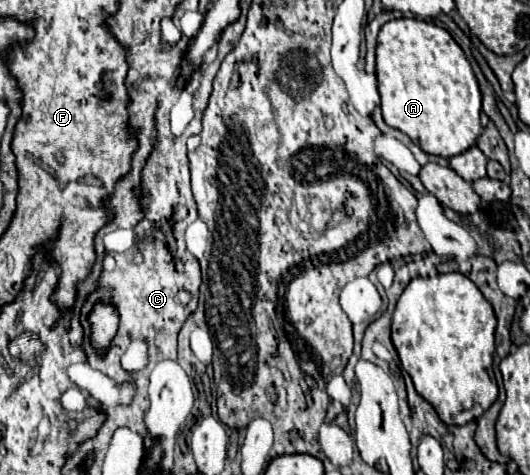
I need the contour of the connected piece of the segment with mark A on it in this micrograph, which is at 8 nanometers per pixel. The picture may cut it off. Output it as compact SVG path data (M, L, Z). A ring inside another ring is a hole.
M415 18L387 22L377 38L377 82L385 124L405 132L427 154L453 158L477 144L481 134L481 92L469 60L445 28Z

